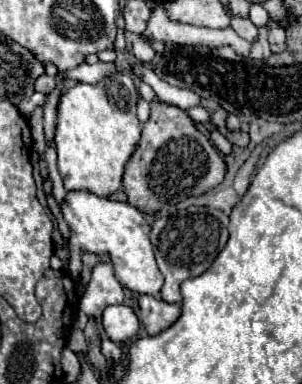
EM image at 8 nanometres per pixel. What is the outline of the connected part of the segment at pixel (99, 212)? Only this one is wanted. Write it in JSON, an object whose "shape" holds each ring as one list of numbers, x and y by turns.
{"shape":[[87,191,67,193,61,211,71,229,67,251,69,251,69,271,75,281,79,279,81,273,81,253,89,251,95,255,107,255,111,259,115,277,125,289,139,295,159,297,159,291,163,287,163,275,155,263,153,245,149,241,151,227,143,213,139,213,129,203,117,203]]}

